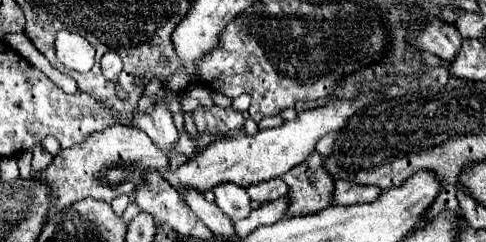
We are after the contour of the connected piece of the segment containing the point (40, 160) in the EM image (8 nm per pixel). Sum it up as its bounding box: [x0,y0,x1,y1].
[32,146,52,172]

